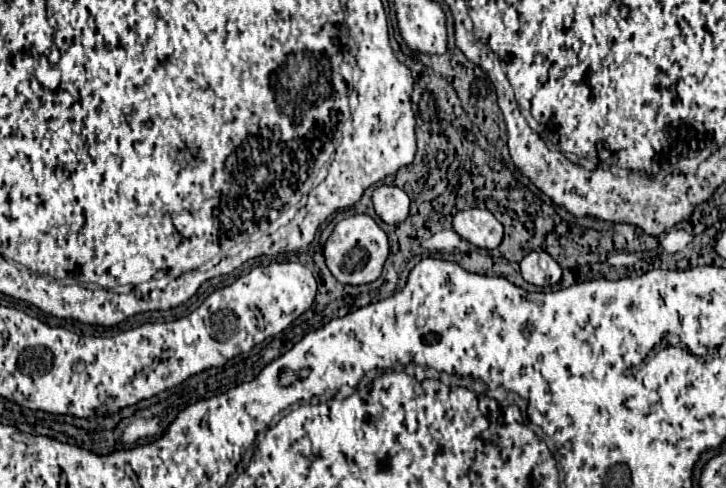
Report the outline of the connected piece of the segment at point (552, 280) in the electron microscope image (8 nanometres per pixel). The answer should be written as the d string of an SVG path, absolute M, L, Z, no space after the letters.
M532 251L526 255L520 269L522 277L536 287L552 287L562 279L562 267L546 251Z

